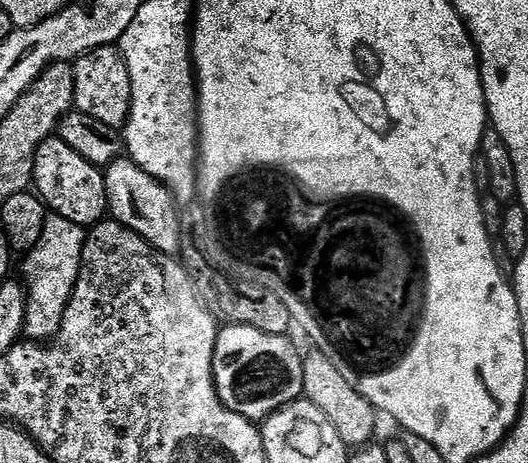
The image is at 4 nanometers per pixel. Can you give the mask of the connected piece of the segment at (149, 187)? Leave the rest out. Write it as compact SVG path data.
M122 157L104 168L105 196L109 206L108 214L116 222L139 233L154 249L165 255L176 256L183 246L181 239L181 219L177 216L179 204L172 193L151 173L143 173L134 159Z

